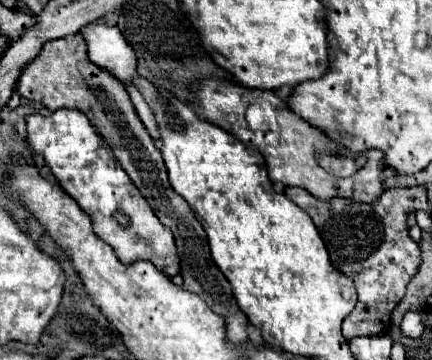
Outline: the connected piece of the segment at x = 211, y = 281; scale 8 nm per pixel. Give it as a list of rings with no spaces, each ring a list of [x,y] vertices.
[[[82,32],[44,42],[44,46],[40,48],[40,54],[34,60],[30,60],[26,68],[22,70],[16,82],[16,90],[24,98],[42,102],[48,110],[72,108],[88,116],[88,120],[96,126],[96,130],[102,134],[106,144],[112,148],[120,166],[132,178],[136,188],[142,192],[142,196],[148,200],[158,220],[174,232],[178,256],[180,256],[180,274],[184,276],[184,288],[188,292],[198,294],[214,312],[226,318],[226,332],[228,332],[230,342],[234,344],[246,342],[248,340],[248,334],[246,334],[248,318],[238,308],[236,300],[232,298],[228,280],[224,278],[224,274],[218,270],[218,266],[210,258],[208,240],[206,240],[206,232],[202,224],[198,222],[198,218],[194,216],[186,200],[182,200],[182,196],[178,196],[170,188],[166,166],[162,164],[162,154],[158,152],[156,144],[152,142],[150,134],[140,122],[122,82],[114,78],[106,68],[90,62],[86,40]]]

